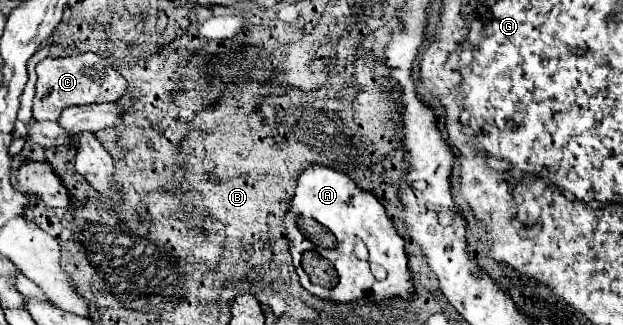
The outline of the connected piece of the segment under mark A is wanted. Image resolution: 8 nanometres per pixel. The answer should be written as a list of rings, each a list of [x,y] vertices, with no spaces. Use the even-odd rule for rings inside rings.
[[[308,165],[306,171],[298,175],[292,207],[286,215],[286,227],[292,239],[290,253],[300,285],[314,297],[334,303],[352,303],[362,297],[376,297],[384,301],[396,297],[402,301],[412,301],[416,297],[414,281],[408,269],[408,255],[404,251],[404,239],[394,229],[382,203],[374,195],[358,189],[356,183],[344,173],[330,167]],[[298,219],[308,219],[328,229],[338,239],[338,245],[334,249],[318,247],[304,235],[304,231],[300,231]],[[356,239],[360,239],[368,249],[366,261],[360,261],[354,255]]]

